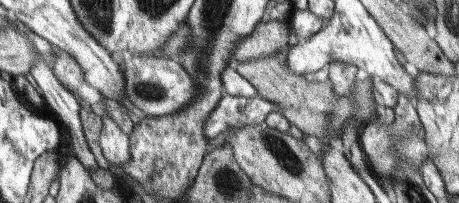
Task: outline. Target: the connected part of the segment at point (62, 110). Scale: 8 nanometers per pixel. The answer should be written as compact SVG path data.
M39 54L31 65L30 73L37 81L39 90L43 92L41 96L46 102L46 106L55 112L60 123L67 128L75 157L89 172L101 169L95 161L95 154L91 152L87 141L85 141L81 117L79 116L81 106L78 96L62 86L47 62Z

